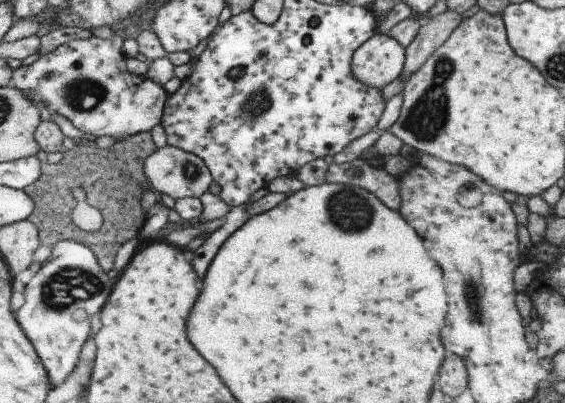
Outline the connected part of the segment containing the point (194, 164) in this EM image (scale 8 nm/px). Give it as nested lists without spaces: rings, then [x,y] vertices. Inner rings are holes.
[[[170,144],[160,148],[154,155],[148,157],[145,161],[145,174],[157,195],[161,193],[169,195],[176,201],[182,198],[201,199],[214,181],[210,168],[203,159],[200,159],[199,155],[172,147]]]

